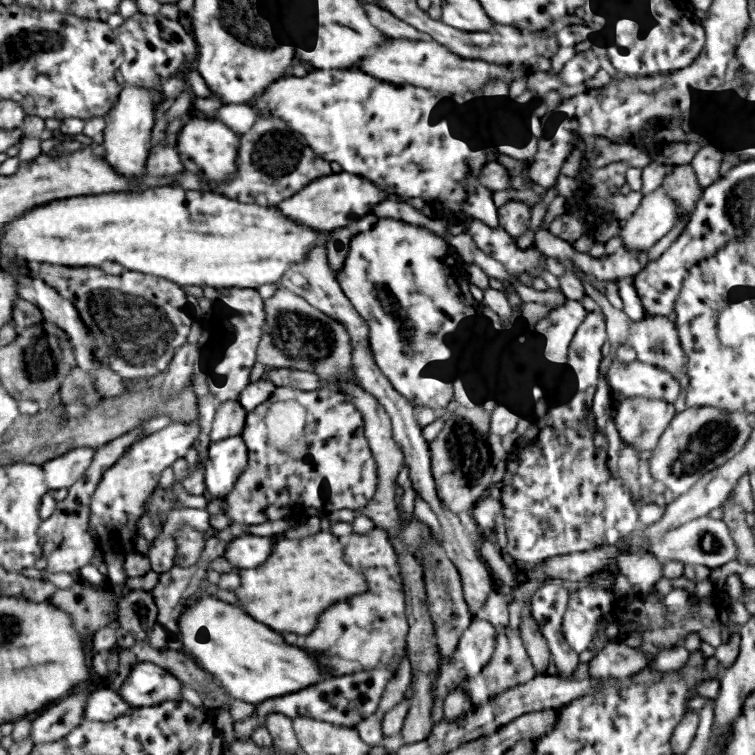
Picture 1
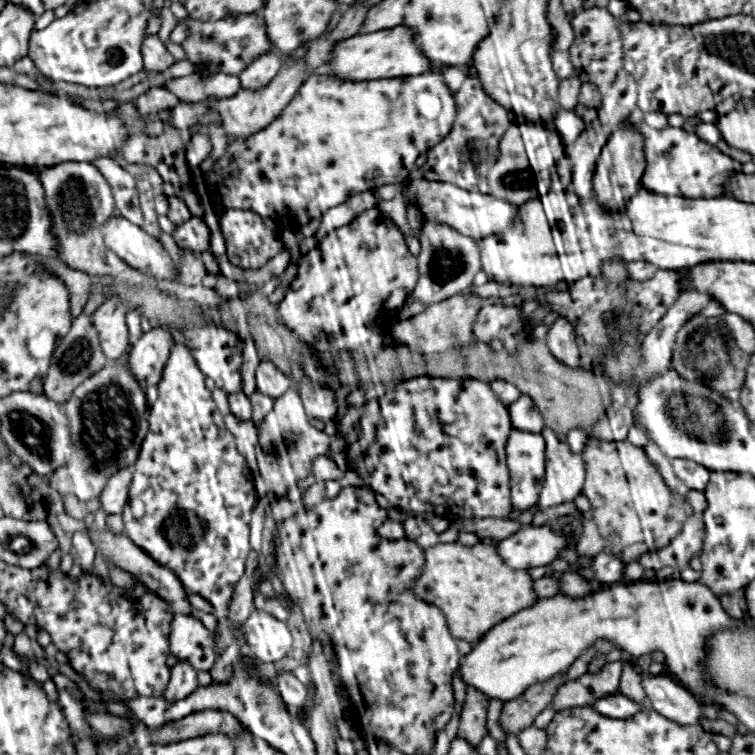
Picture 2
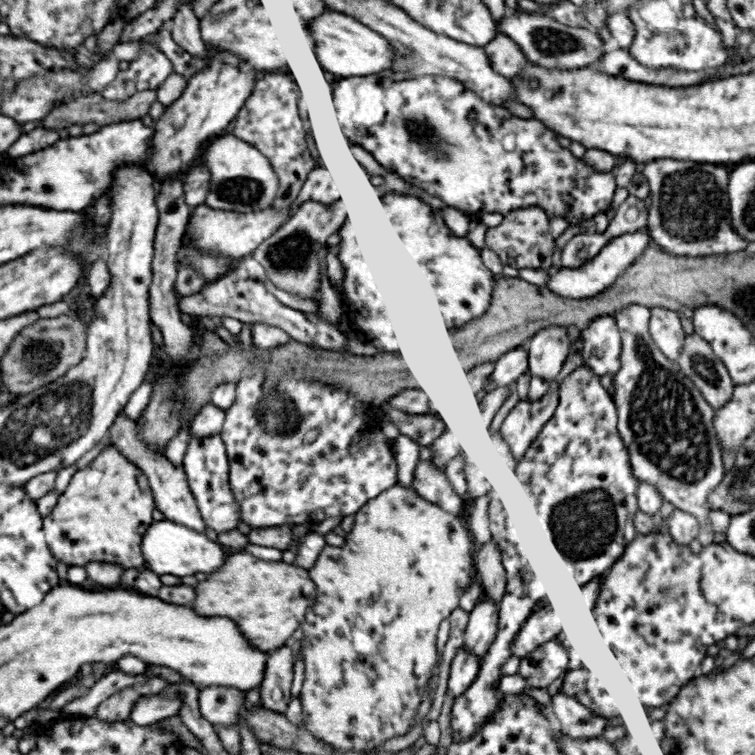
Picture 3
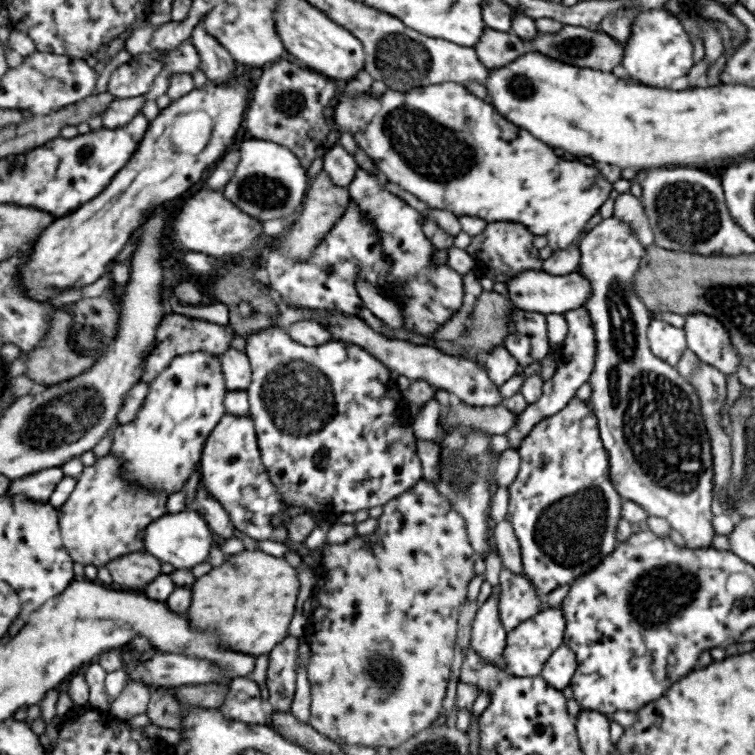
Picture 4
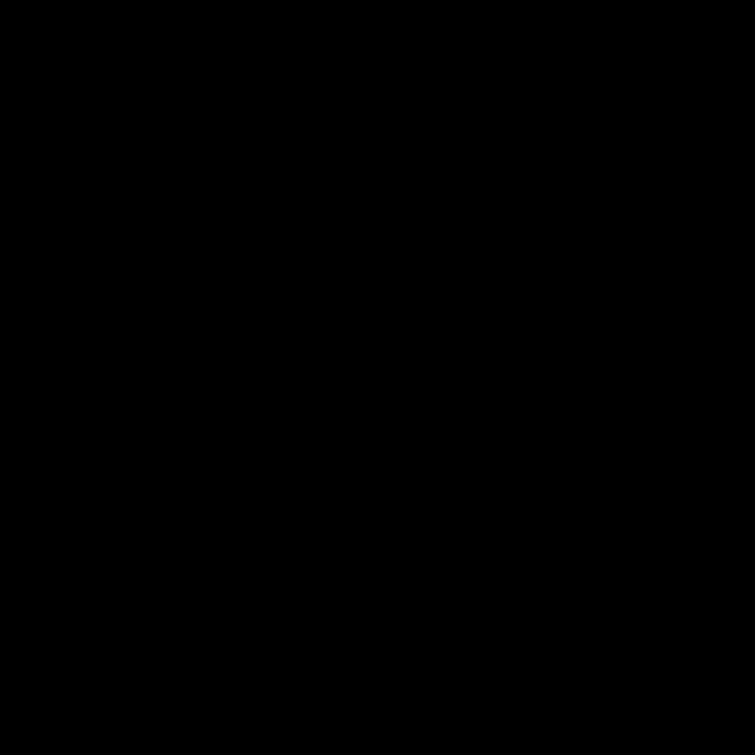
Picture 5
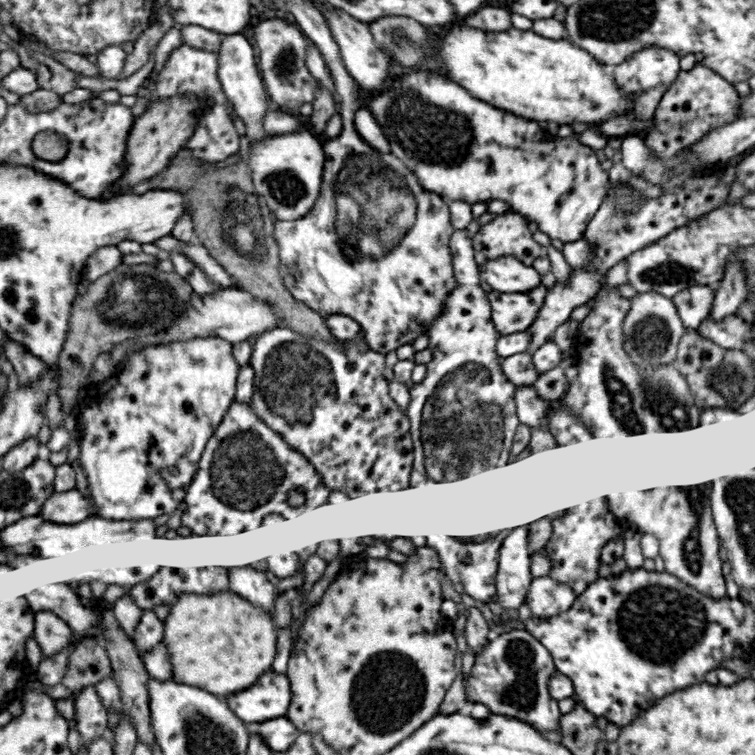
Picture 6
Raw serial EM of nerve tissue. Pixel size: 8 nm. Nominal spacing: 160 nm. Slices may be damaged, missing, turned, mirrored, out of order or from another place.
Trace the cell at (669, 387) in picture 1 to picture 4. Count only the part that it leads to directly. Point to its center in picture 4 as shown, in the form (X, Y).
(575, 359)

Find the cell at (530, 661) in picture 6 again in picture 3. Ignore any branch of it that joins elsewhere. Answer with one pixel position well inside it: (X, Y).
(543, 626)

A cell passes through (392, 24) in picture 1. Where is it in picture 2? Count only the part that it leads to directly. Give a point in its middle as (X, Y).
(388, 14)

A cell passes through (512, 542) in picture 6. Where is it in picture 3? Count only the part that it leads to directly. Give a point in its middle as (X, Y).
(463, 670)

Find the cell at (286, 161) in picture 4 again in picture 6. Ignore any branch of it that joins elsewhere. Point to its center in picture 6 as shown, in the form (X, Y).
(287, 174)

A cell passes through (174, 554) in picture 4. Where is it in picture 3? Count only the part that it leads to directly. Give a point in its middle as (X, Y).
(173, 549)

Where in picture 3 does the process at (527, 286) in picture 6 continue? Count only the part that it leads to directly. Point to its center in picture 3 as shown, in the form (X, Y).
(587, 281)

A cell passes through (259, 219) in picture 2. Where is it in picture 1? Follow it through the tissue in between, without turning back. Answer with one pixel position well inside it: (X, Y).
(514, 217)

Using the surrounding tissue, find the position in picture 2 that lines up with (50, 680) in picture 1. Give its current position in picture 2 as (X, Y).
(704, 680)

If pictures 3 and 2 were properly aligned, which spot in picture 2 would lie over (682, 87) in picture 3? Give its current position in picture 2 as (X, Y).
(86, 94)

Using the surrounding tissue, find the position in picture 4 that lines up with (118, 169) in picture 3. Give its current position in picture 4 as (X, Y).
(130, 163)

